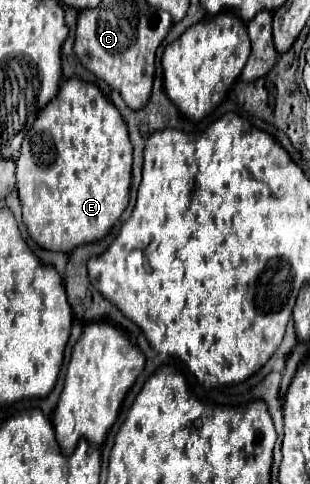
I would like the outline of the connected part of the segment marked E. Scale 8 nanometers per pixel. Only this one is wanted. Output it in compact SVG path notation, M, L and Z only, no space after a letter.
M77 78L65 80L55 100L51 100L51 104L39 112L17 158L17 192L23 206L23 224L27 226L27 232L35 244L43 250L69 254L81 244L91 244L105 238L129 204L133 164L131 152L127 126L123 124L119 110L103 98L99 88L93 84L83 84Z

